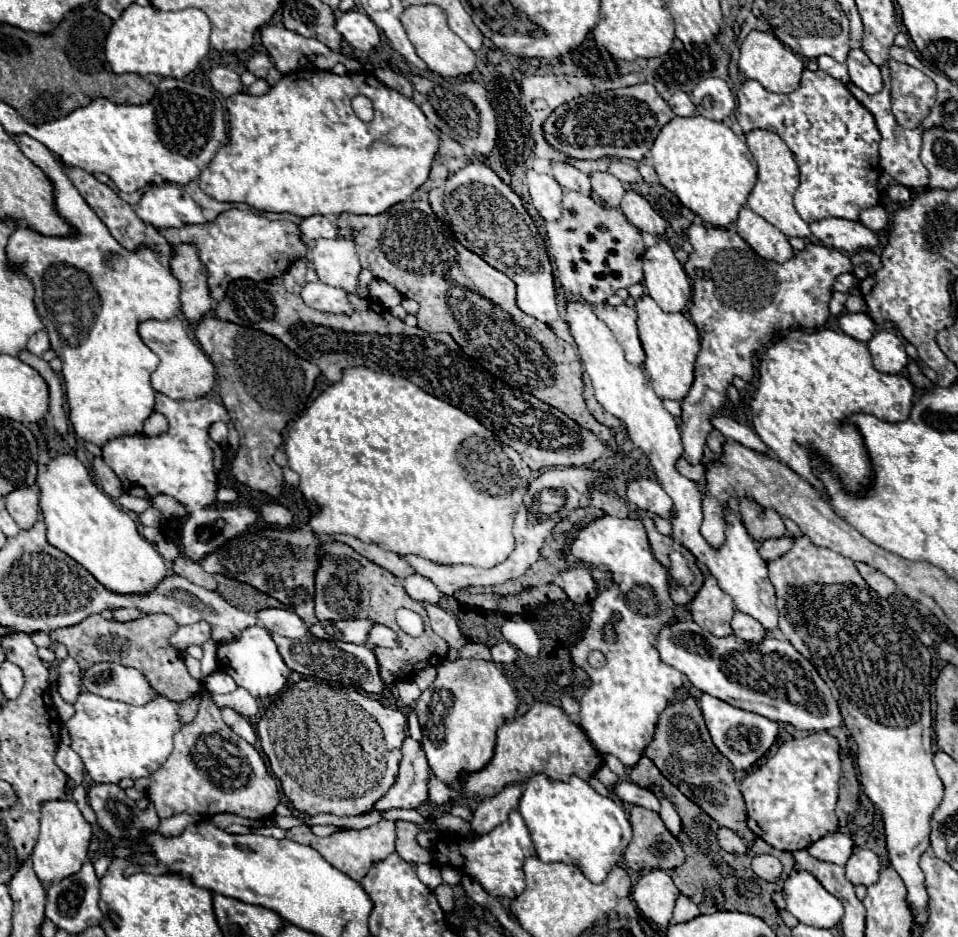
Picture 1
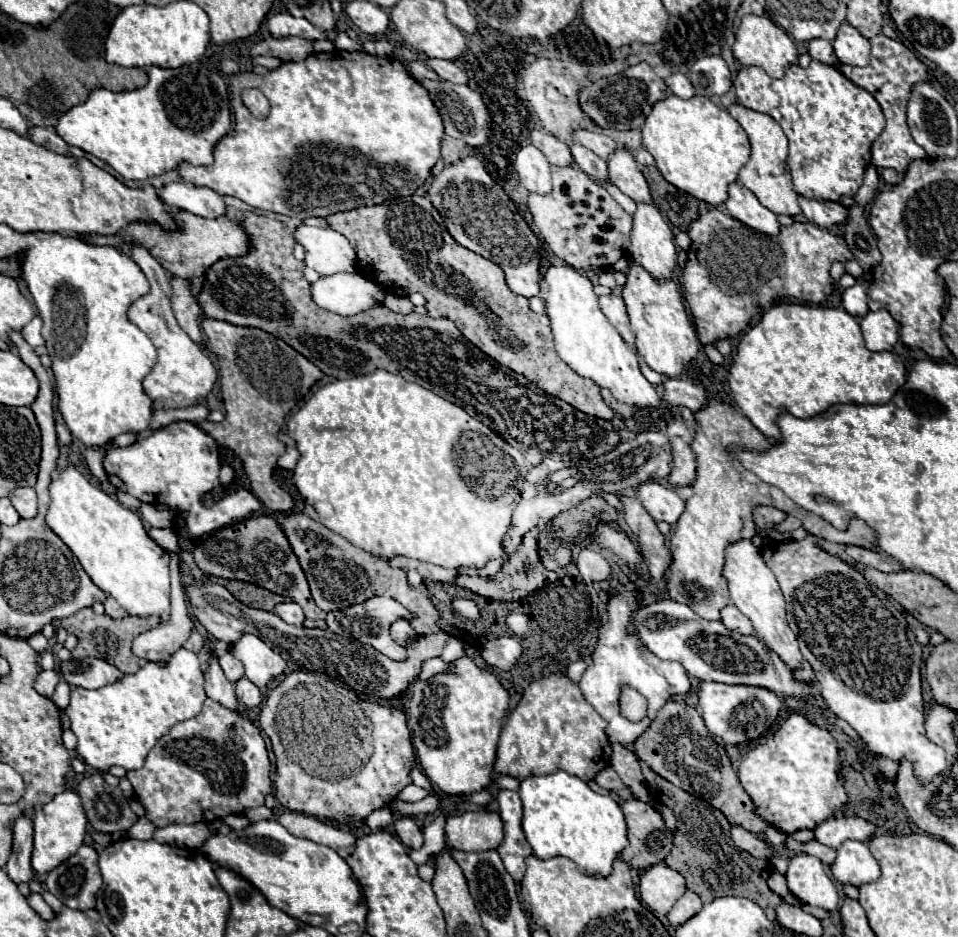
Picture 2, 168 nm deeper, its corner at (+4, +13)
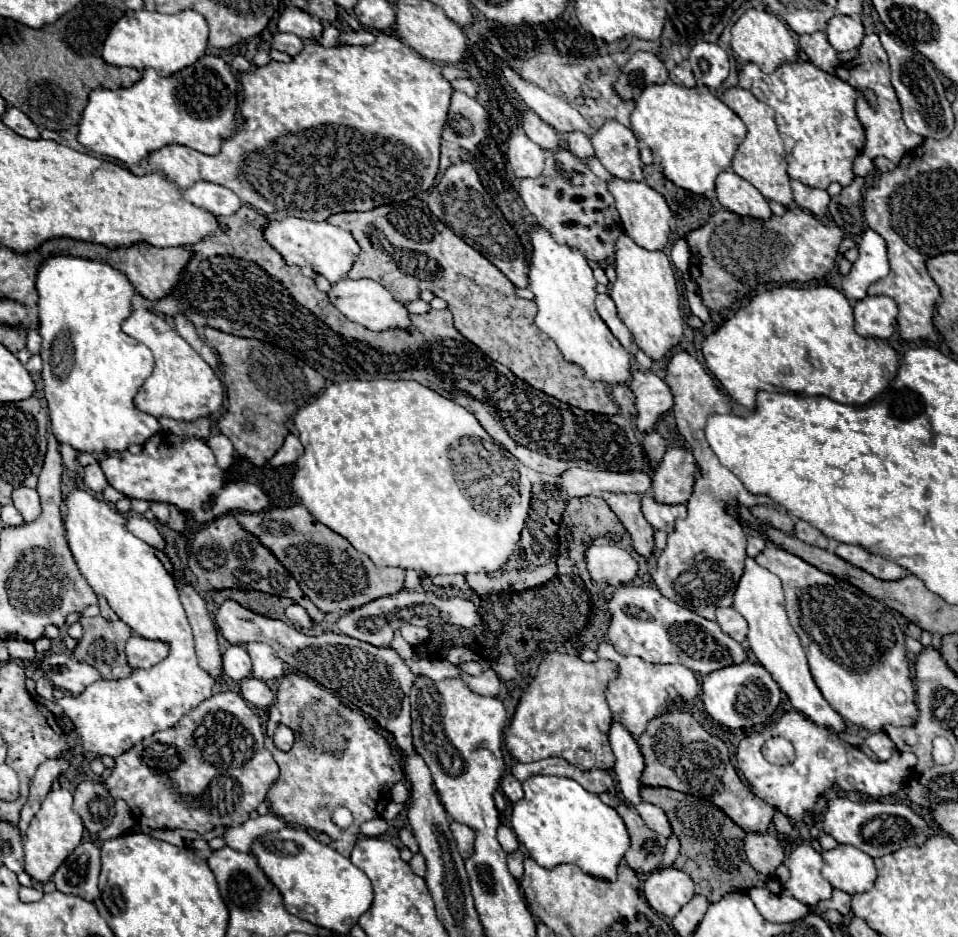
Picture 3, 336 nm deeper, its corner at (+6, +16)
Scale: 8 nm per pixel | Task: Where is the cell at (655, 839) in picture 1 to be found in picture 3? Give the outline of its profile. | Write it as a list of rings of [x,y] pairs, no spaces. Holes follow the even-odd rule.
[[[619,804],[615,810],[623,818],[631,836],[631,848],[625,852],[625,862],[641,876],[653,872],[663,860],[667,838],[647,828],[647,824],[643,824],[643,818],[633,808]]]

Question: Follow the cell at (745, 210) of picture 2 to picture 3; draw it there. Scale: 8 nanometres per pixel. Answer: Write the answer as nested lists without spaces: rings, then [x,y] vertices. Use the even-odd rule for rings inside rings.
[[[731,170],[717,176],[717,198],[723,208],[739,216],[751,216],[759,220],[769,220],[773,216],[769,202],[761,196],[761,192]]]

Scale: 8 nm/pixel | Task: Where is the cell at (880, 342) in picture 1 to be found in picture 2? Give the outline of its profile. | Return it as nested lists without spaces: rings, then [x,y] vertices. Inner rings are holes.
[[[887,309],[869,311],[859,321],[865,347],[869,351],[891,351],[899,341],[899,323],[889,315]]]

